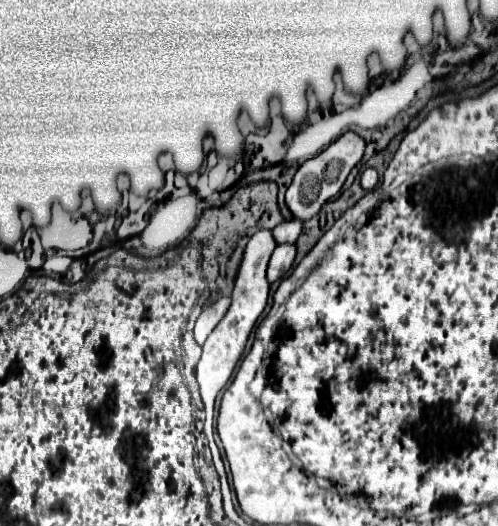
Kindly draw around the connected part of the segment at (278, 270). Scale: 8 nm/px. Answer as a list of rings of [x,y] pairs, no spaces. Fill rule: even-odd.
[[[278,244],[272,258],[270,258],[270,264],[268,264],[268,280],[270,282],[280,280],[290,270],[294,256],[296,256],[294,244]]]

